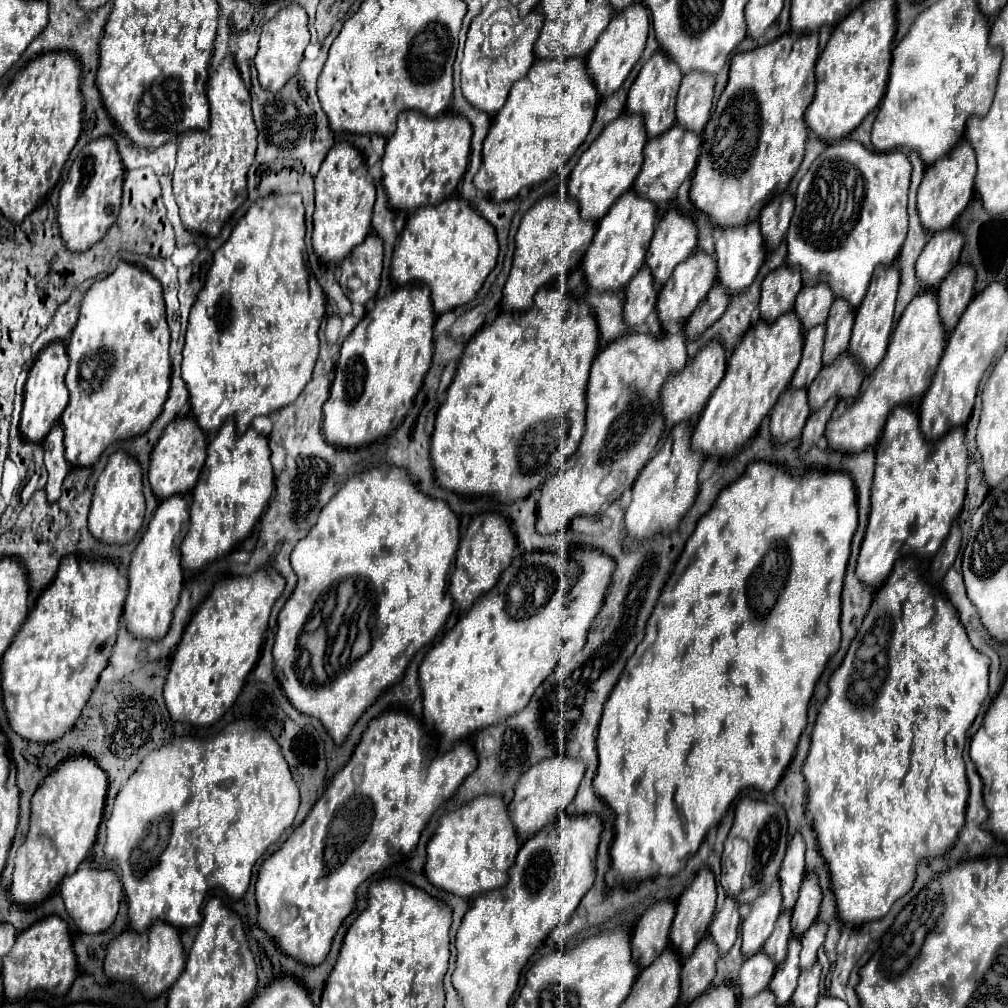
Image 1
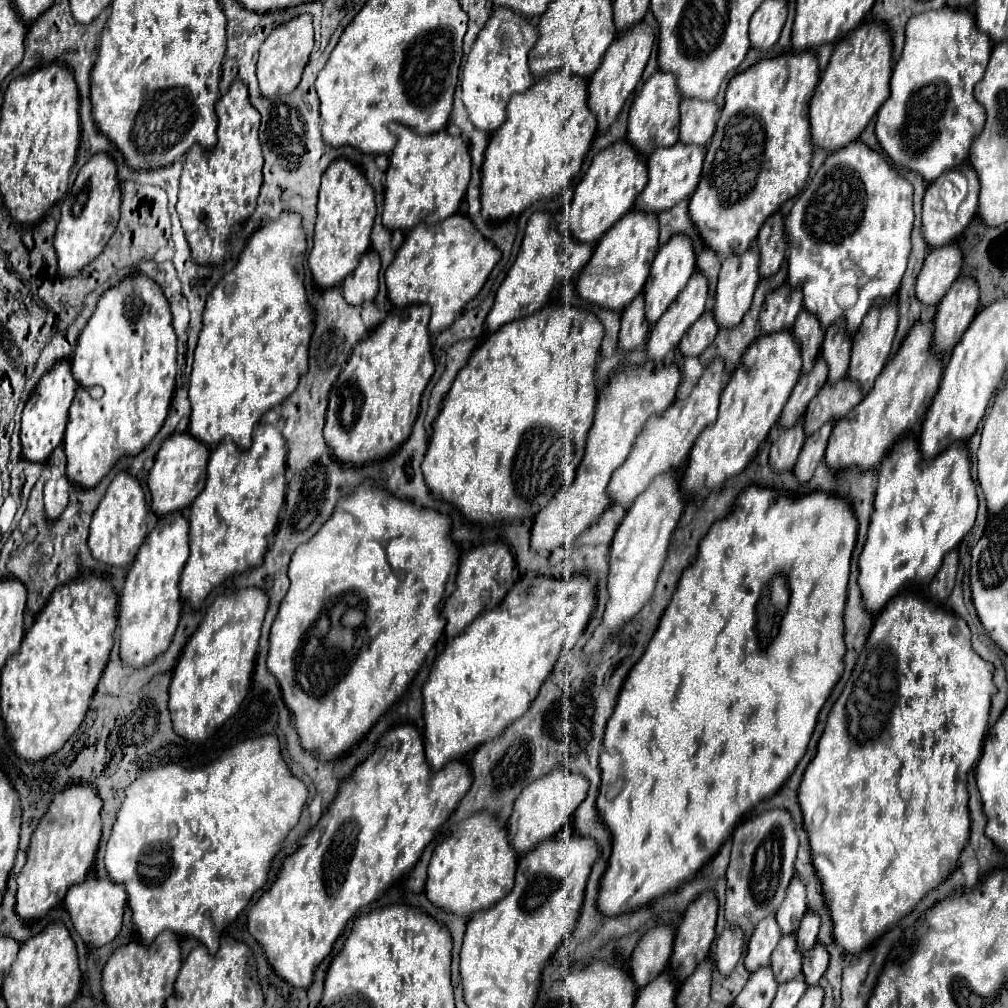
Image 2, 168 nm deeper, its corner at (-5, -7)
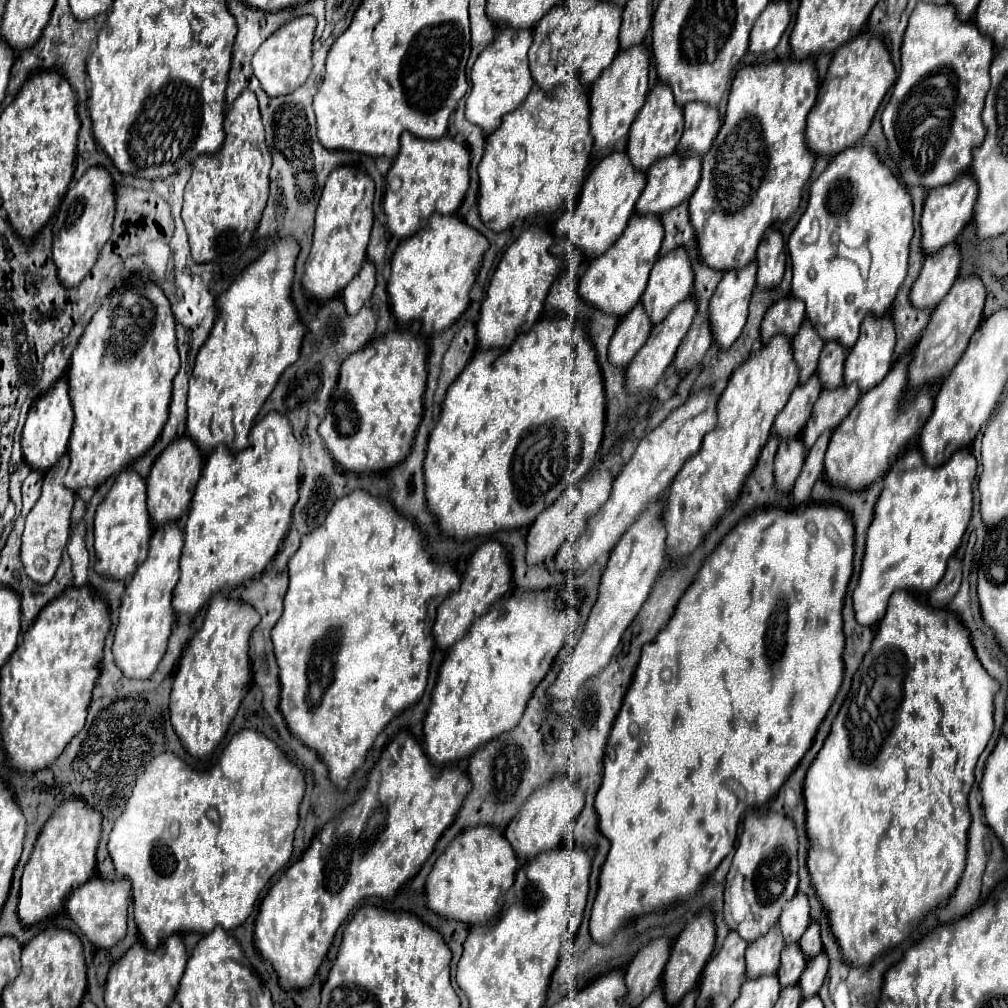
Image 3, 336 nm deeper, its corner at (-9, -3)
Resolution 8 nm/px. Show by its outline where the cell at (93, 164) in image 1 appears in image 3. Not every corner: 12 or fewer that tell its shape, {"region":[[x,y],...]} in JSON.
{"region":[[91,167],[53,225],[53,261],[77,287],[111,237],[111,175]]}

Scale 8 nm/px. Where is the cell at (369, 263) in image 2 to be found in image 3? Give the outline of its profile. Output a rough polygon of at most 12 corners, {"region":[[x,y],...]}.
{"region":[[365,261],[341,293],[347,315],[357,315],[375,289],[375,267]]}

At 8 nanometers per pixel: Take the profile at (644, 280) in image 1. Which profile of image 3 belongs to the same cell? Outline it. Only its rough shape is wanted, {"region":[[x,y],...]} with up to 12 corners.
{"region":[[637,303],[609,343],[609,363],[625,369],[651,333]]}

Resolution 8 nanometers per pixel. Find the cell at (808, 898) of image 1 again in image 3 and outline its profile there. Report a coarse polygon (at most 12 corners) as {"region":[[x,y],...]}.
{"region":[[815,921],[799,941],[805,959],[823,951],[819,925]]}

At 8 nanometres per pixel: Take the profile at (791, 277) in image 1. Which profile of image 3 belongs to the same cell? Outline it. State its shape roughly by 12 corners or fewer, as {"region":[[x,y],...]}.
{"region":[[777,301],[763,317],[761,341],[793,339],[805,319],[803,301]]}

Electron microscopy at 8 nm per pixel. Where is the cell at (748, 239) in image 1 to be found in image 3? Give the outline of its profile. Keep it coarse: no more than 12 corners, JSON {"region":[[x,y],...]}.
{"region":[[757,263],[727,271],[709,301],[719,349],[729,349],[747,321]]}

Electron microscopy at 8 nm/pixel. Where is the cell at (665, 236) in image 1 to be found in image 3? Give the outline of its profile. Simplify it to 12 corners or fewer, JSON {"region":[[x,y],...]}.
{"region":[[685,251],[653,265],[641,297],[653,325],[691,295]]}

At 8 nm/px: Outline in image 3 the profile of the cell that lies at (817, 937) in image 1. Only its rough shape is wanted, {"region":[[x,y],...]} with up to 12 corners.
{"region":[[827,955],[811,959],[799,979],[803,999],[815,997],[827,977]]}

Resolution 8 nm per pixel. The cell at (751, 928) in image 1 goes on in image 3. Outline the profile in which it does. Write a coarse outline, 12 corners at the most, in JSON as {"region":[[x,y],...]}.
{"region":[[779,925],[747,951],[747,977],[775,975],[783,937]]}

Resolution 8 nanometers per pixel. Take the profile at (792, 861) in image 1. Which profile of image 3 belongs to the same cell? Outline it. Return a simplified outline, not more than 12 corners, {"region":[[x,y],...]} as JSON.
{"region":[[795,895],[779,917],[785,945],[801,939],[809,917],[809,901]]}

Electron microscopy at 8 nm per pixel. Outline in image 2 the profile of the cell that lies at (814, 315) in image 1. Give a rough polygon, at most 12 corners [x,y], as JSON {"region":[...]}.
{"region":[[803,309],[793,335],[801,345],[803,373],[819,357],[825,327]]}

